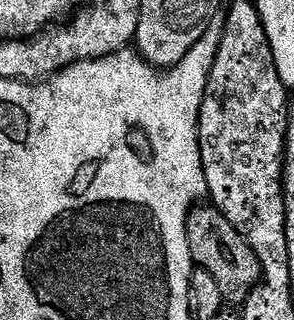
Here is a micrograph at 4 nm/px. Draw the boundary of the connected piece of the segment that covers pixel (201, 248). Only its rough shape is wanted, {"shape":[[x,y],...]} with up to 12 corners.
{"shape":[[197,205],[186,237],[193,264],[225,304],[260,283],[254,249],[215,207]]}

